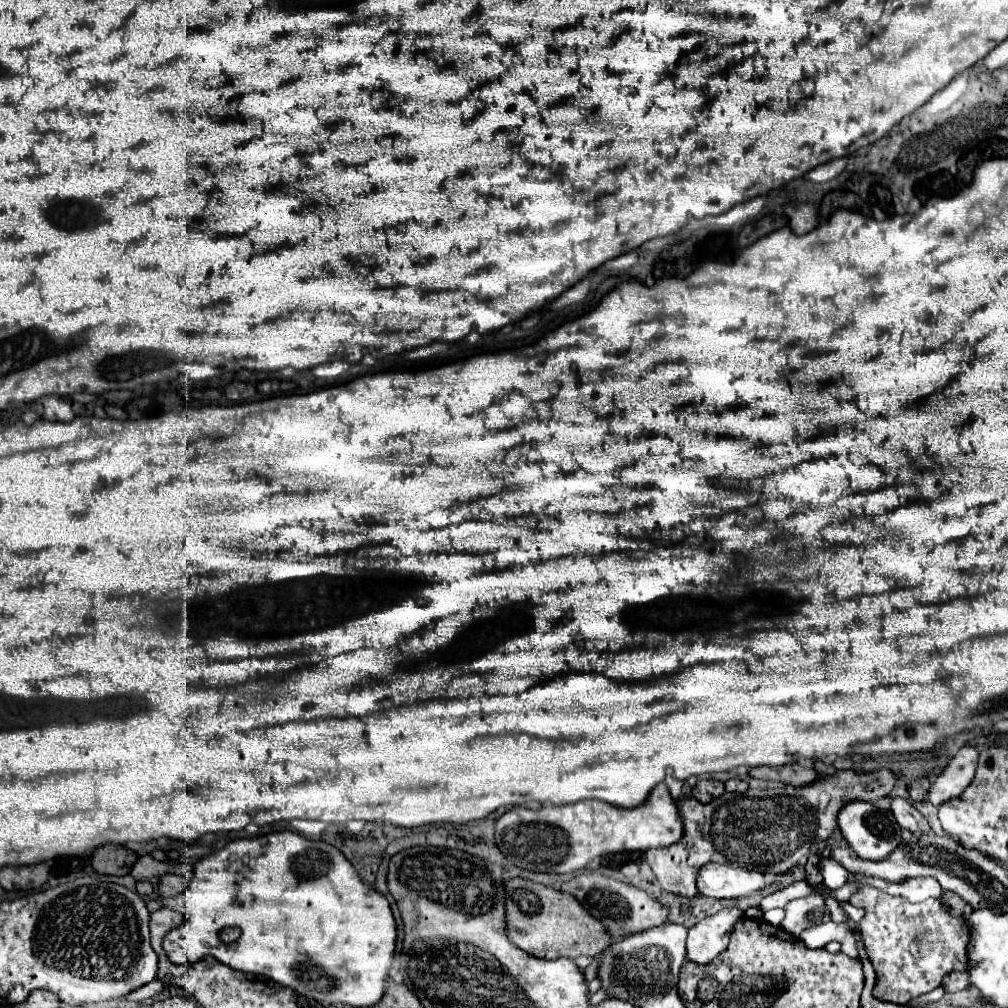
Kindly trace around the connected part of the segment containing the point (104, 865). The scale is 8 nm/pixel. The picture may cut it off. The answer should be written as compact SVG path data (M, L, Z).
M103 845L91 855L91 867L103 875L127 875L135 861L137 853L123 845Z

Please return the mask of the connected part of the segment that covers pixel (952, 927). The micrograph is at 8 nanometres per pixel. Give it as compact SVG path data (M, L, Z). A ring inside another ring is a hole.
M863 885L857 891L853 891L849 903L865 911L865 917L859 921L859 929L865 939L867 957L873 963L873 969L877 973L873 997L877 997L879 1001L905 1005L909 999L941 987L945 975L967 969L967 945L969 945L967 921L963 917L953 917L941 905L939 899L935 899L935 903L909 903L903 897L893 897L887 895L885 891Z

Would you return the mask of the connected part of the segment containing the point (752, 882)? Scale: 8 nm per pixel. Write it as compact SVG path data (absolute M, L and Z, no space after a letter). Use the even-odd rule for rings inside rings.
M707 863L697 873L697 891L703 897L731 899L751 895L765 887L765 877L743 867L727 867L721 863Z

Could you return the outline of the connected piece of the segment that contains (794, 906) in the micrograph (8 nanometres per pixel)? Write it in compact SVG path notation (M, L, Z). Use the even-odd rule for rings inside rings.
M823 895L793 899L783 909L785 909L785 917L783 917L779 927L787 935L793 935L793 937L799 937L809 927L815 927L819 923L829 921L829 911L825 907Z

